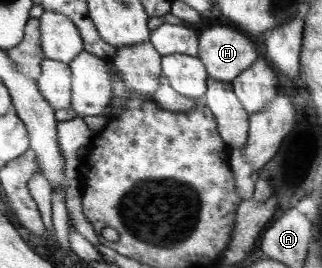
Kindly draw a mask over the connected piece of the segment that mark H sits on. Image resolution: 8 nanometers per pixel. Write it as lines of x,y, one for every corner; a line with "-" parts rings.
205,26
198,42
197,57
204,64
208,76
228,84
246,68
252,67
259,56
254,42
228,26

